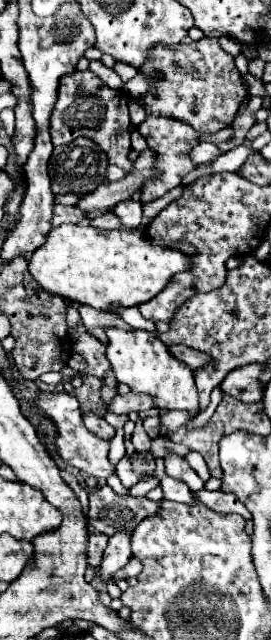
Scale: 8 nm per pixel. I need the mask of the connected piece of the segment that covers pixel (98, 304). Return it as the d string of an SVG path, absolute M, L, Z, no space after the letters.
M59 225L41 245L31 261L29 273L39 285L63 299L89 305L97 311L111 311L115 307L139 307L165 289L171 277L191 267L191 257L151 243L141 231L101 231L95 227L81 225Z

